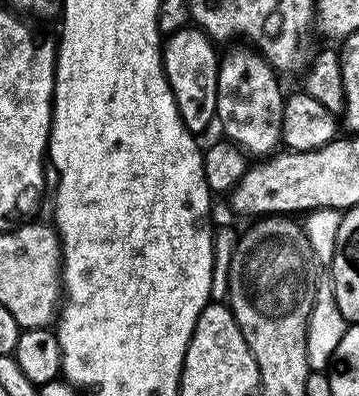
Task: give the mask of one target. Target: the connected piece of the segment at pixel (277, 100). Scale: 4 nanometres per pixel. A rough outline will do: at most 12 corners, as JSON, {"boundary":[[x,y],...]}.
{"boundary":[[255,49],[220,57],[216,121],[245,154],[281,144],[285,90]]}

